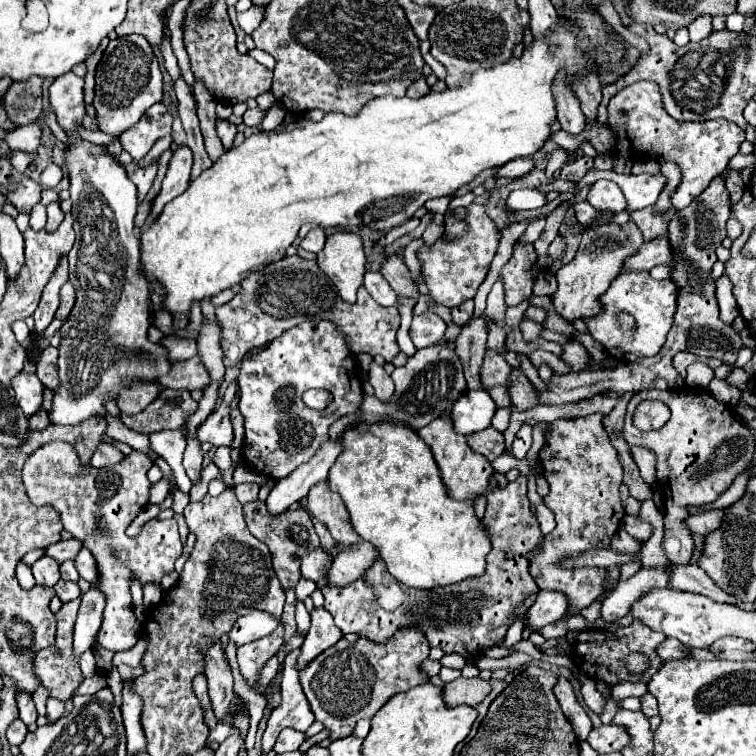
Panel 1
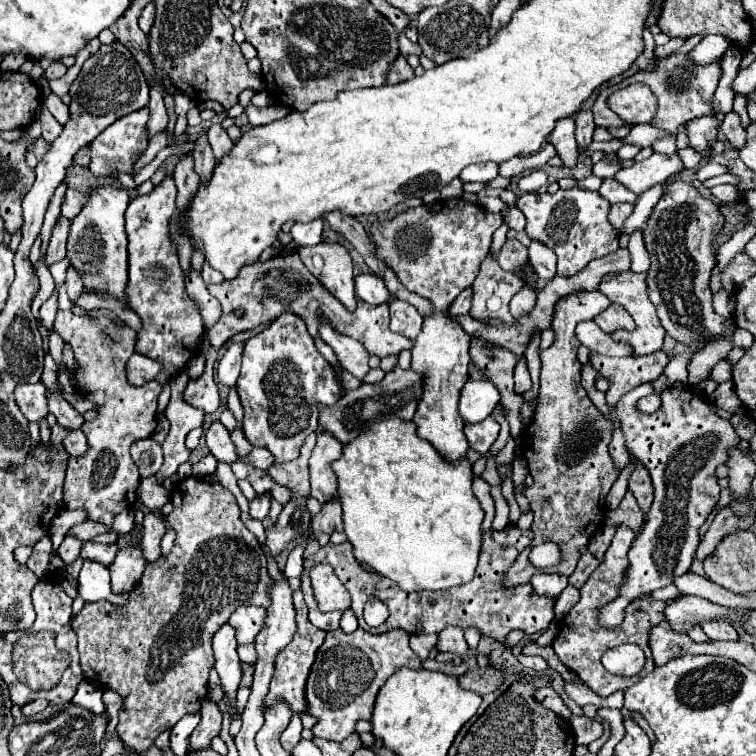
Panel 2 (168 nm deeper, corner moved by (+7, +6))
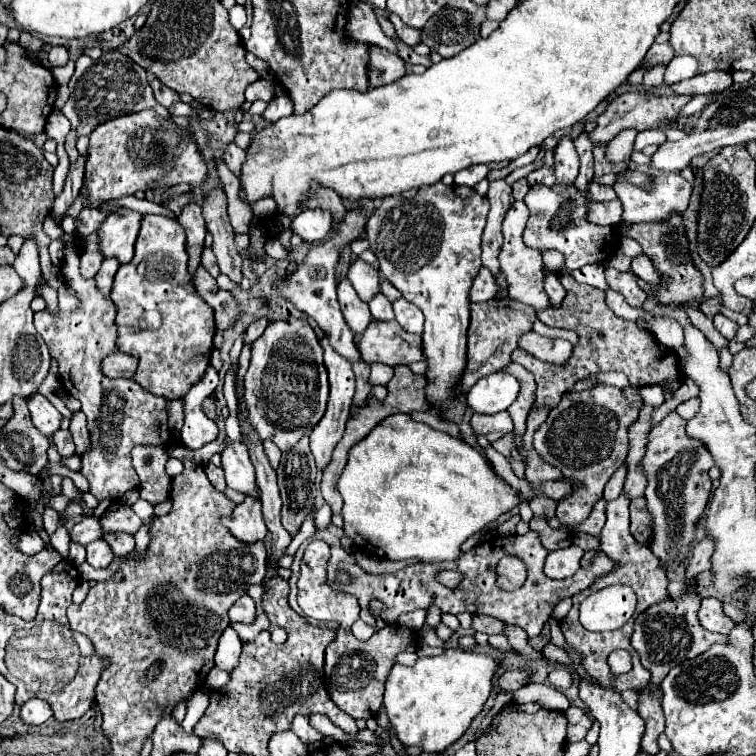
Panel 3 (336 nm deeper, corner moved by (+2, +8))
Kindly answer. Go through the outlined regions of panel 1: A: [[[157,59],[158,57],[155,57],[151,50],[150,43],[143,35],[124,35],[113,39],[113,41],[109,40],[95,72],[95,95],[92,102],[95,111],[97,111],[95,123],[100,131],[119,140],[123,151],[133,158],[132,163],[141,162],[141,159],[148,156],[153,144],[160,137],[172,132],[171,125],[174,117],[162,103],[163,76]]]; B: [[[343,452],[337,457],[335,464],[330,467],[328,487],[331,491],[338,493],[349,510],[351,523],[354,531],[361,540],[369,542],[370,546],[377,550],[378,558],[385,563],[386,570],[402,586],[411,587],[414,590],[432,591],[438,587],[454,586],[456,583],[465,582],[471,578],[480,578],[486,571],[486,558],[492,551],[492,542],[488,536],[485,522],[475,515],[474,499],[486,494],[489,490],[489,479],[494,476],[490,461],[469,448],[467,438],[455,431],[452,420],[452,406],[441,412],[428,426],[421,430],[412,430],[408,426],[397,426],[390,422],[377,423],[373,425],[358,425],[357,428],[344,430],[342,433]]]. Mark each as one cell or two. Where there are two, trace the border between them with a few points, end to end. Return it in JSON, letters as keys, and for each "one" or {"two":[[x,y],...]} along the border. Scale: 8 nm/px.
{"A":{"two":[[161,102],[155,102],[118,138]]},"B":{"two":[[416,430],[416,434],[431,450],[448,493],[453,498],[473,500]]}}

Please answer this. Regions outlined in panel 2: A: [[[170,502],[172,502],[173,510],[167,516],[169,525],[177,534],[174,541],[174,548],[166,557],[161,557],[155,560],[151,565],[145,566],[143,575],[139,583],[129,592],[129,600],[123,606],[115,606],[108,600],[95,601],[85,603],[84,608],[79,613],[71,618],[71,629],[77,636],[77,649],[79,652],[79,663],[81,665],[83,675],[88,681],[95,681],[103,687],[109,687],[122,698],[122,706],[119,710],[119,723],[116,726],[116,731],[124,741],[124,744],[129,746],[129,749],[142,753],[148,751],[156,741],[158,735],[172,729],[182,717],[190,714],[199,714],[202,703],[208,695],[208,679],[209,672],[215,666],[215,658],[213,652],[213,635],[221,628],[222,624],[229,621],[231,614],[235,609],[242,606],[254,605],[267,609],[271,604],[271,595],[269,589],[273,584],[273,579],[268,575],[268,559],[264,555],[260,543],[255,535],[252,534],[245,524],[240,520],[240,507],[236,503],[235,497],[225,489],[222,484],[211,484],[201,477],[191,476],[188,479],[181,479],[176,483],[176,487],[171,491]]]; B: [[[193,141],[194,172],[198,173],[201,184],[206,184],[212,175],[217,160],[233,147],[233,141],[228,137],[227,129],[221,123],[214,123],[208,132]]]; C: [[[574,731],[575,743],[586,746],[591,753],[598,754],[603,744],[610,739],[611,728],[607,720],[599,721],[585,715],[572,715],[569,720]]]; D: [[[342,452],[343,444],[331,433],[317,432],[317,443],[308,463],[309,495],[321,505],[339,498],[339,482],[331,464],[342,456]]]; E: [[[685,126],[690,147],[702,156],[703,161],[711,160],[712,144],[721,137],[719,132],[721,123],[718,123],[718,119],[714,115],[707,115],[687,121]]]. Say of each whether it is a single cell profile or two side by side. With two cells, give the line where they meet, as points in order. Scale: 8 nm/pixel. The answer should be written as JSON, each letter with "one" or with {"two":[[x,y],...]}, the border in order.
{"A":"one","B":{"two":[[207,133],[206,136],[213,157],[216,160]]},"C":{"two":[[602,722],[602,733],[587,745]]},"D":"one","E":"one"}

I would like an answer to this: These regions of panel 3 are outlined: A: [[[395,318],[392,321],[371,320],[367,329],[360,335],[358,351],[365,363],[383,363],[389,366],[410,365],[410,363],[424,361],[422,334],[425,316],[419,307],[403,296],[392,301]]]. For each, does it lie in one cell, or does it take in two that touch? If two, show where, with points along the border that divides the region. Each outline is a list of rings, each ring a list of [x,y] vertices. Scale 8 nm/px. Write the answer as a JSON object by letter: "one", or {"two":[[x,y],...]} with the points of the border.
{"A":{"two":[[394,320],[408,332],[421,334]]}}

